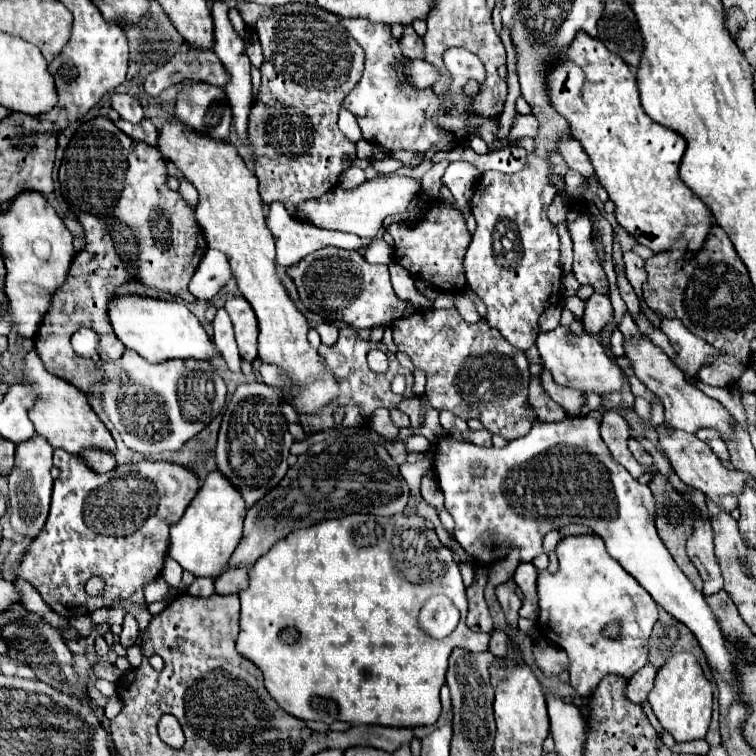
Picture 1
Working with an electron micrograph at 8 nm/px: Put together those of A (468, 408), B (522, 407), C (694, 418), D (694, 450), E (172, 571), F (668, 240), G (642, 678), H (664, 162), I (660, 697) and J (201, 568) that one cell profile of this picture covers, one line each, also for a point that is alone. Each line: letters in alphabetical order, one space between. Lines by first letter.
A B
C
D
E
F H
G
I
J

